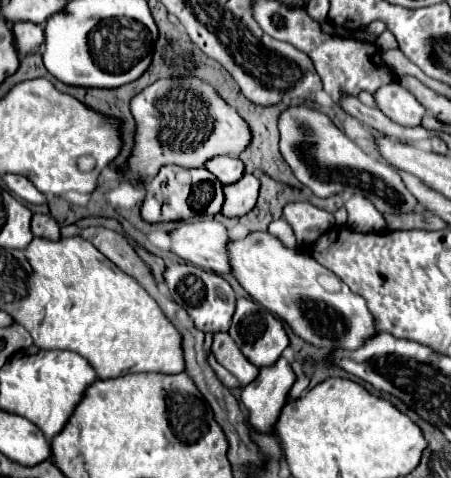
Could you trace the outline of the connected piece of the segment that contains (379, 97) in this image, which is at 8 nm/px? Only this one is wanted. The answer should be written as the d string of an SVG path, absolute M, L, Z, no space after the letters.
M397 81L391 85L385 85L383 89L377 89L373 93L377 109L389 117L391 121L405 125L405 127L417 127L427 111L423 111L423 105Z

